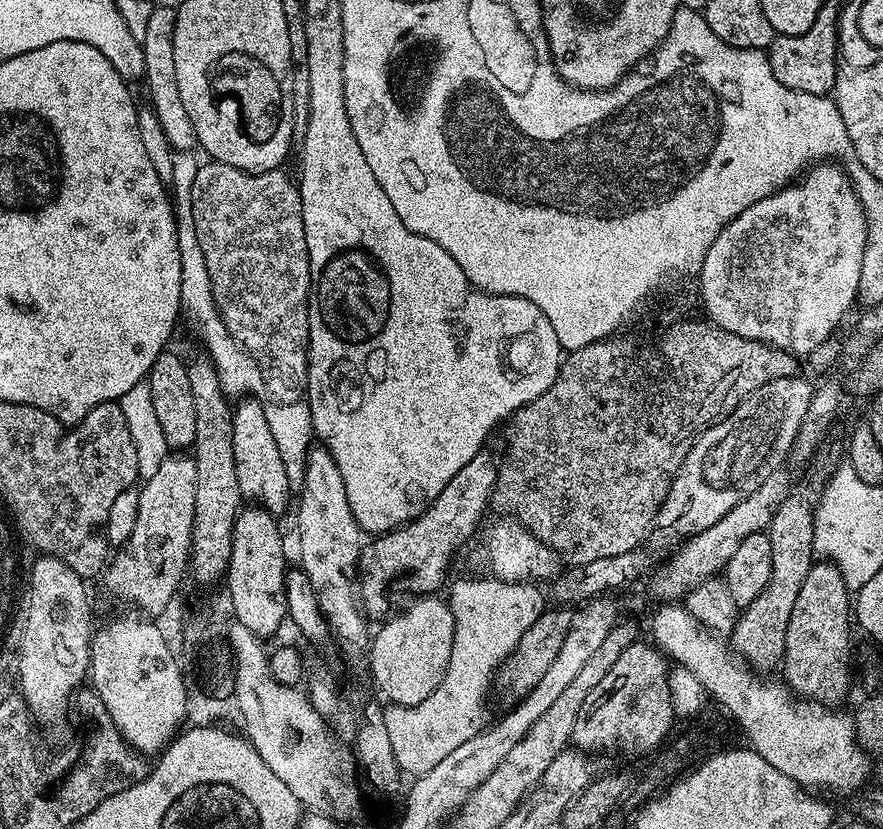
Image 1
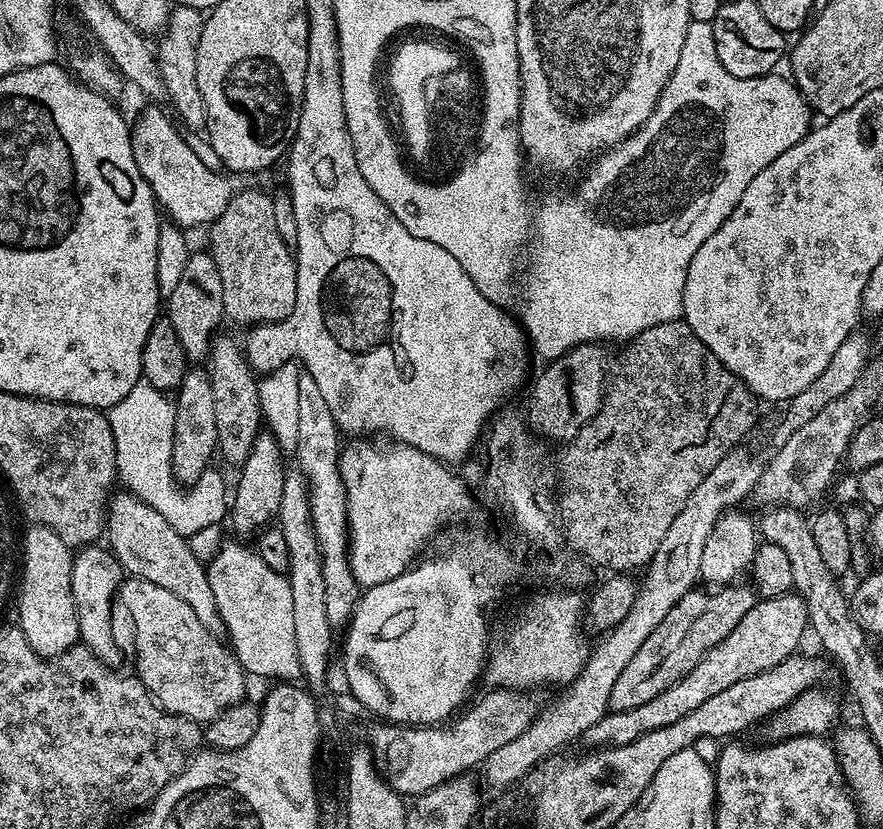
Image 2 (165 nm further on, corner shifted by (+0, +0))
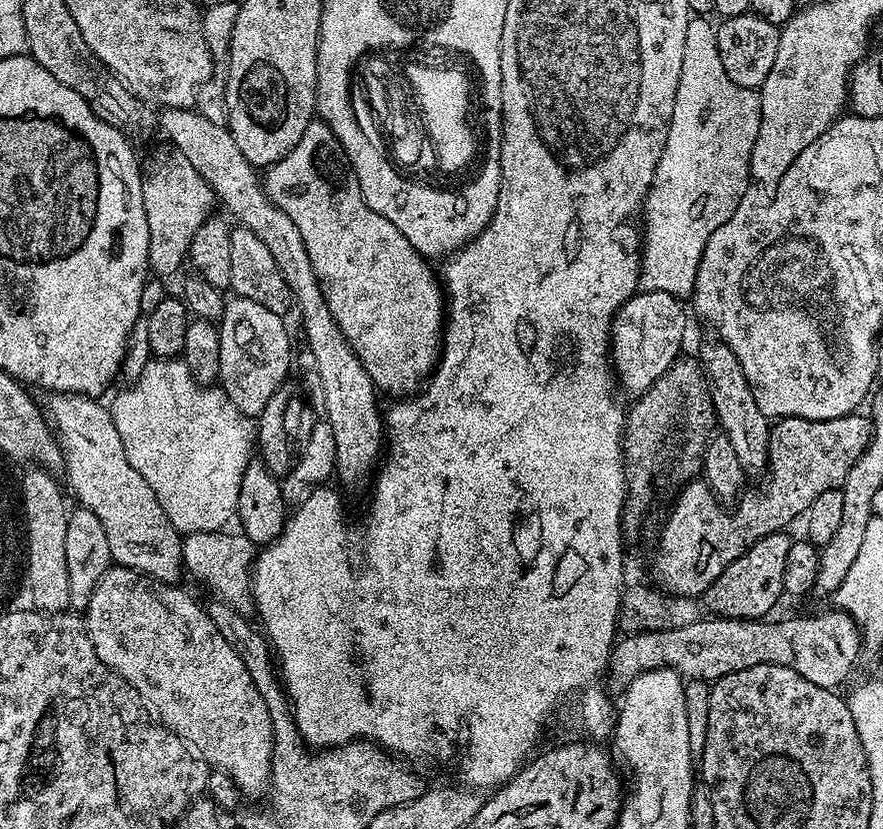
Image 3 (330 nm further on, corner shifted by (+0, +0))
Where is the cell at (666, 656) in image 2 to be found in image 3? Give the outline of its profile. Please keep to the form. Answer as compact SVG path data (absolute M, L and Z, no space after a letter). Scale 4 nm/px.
M781 530L766 534L758 542L749 546L748 552L742 554L718 578L712 587L704 593L702 600L705 605L713 608L713 613L724 618L742 620L758 620L769 615L768 611L785 595L784 578L786 576L786 554L793 542L791 535Z

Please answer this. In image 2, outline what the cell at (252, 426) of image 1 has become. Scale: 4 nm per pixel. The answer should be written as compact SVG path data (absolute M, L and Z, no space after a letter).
M217 335L212 341L209 353L210 375L214 386L214 418L218 421L219 455L225 456L233 466L239 466L250 458L254 438L262 431L260 410L260 386L257 373L252 371L239 339L232 336Z

